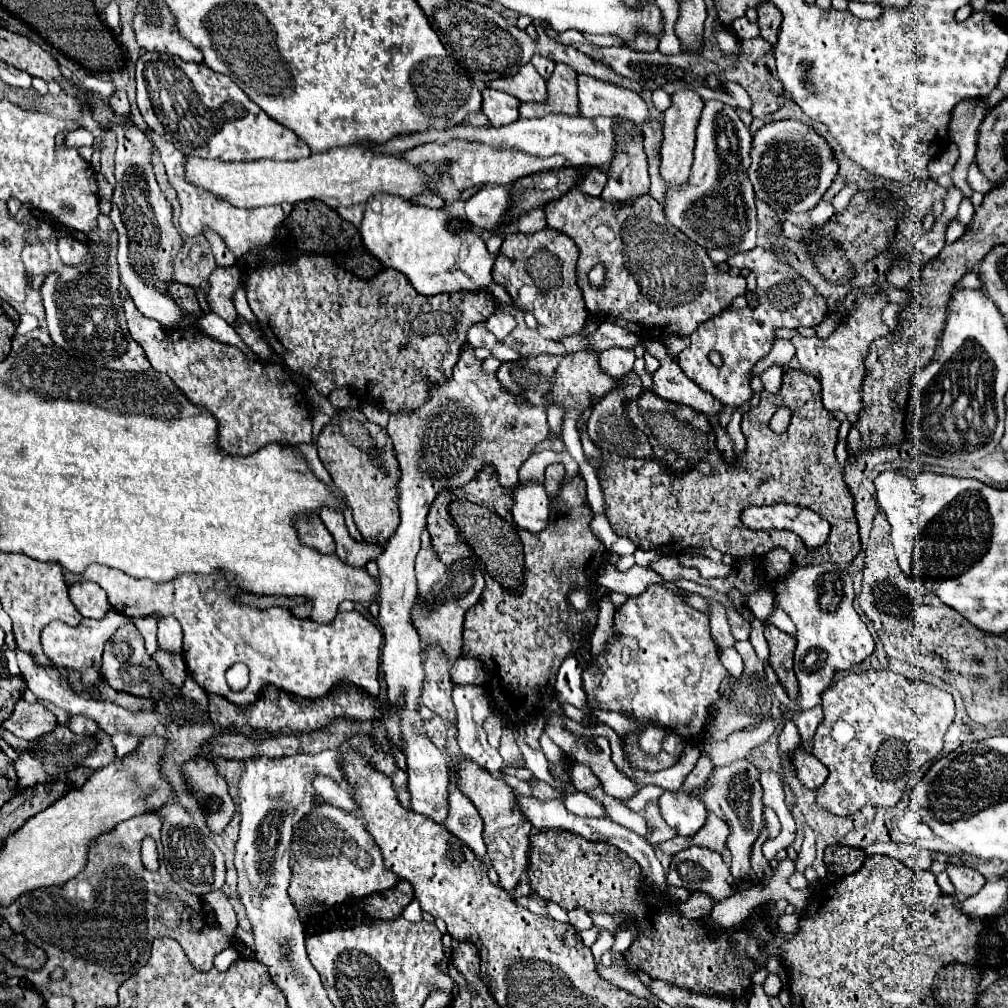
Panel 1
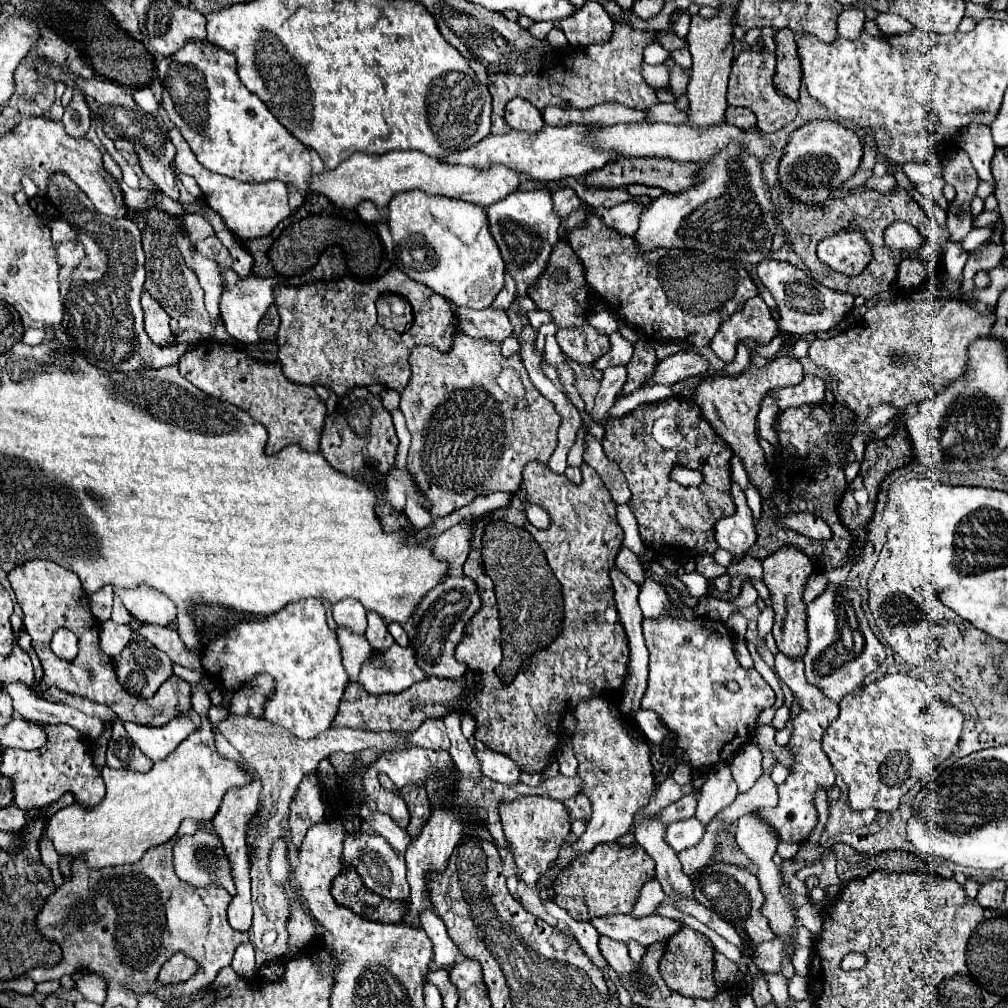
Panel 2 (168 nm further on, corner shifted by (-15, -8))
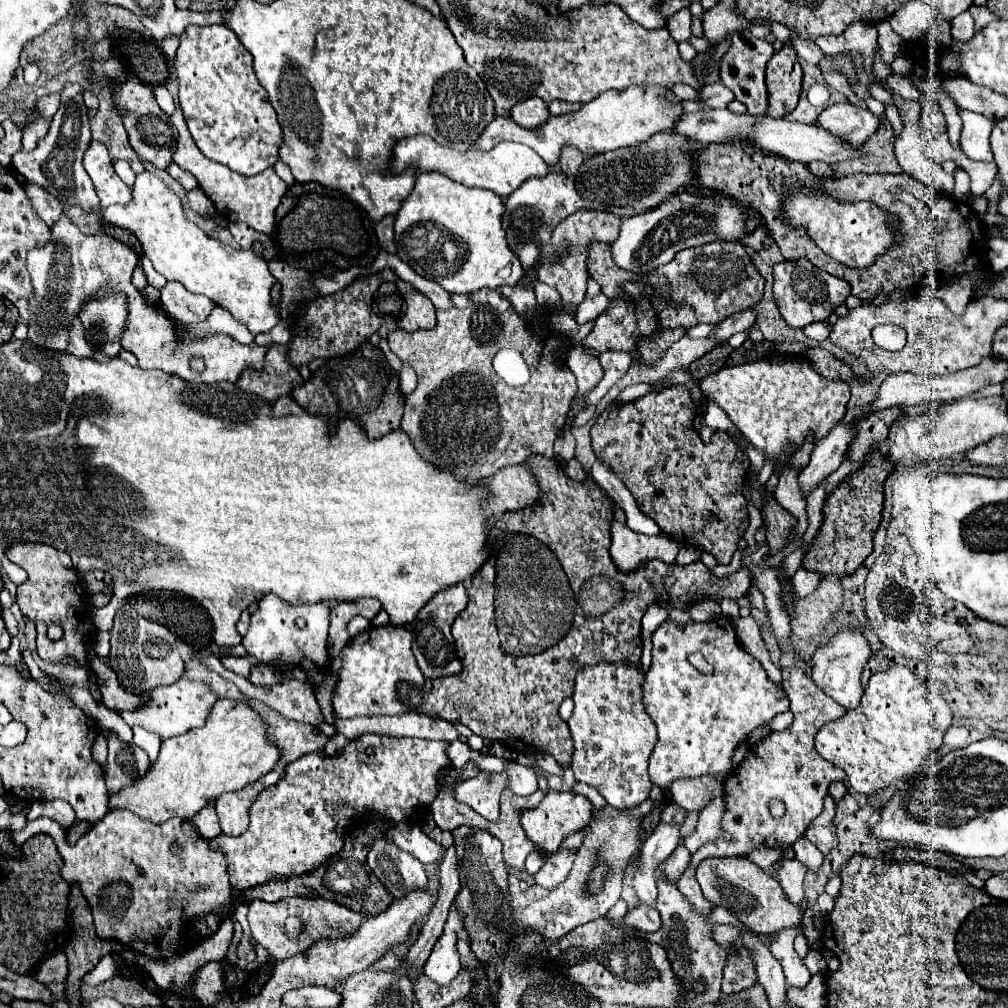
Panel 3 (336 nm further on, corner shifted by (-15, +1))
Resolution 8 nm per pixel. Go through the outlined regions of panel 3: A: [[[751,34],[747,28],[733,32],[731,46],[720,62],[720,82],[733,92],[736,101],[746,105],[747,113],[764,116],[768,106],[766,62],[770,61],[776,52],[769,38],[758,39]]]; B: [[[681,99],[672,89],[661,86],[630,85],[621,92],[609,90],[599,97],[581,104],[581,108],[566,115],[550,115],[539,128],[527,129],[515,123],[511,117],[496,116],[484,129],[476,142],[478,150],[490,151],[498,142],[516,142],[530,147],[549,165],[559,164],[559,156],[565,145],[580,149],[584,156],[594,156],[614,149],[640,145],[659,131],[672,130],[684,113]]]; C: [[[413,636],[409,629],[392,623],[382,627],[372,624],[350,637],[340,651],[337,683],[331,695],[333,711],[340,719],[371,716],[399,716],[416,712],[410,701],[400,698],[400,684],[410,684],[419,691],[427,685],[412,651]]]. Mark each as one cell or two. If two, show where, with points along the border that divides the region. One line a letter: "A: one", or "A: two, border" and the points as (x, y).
A: one
B: one
C: one

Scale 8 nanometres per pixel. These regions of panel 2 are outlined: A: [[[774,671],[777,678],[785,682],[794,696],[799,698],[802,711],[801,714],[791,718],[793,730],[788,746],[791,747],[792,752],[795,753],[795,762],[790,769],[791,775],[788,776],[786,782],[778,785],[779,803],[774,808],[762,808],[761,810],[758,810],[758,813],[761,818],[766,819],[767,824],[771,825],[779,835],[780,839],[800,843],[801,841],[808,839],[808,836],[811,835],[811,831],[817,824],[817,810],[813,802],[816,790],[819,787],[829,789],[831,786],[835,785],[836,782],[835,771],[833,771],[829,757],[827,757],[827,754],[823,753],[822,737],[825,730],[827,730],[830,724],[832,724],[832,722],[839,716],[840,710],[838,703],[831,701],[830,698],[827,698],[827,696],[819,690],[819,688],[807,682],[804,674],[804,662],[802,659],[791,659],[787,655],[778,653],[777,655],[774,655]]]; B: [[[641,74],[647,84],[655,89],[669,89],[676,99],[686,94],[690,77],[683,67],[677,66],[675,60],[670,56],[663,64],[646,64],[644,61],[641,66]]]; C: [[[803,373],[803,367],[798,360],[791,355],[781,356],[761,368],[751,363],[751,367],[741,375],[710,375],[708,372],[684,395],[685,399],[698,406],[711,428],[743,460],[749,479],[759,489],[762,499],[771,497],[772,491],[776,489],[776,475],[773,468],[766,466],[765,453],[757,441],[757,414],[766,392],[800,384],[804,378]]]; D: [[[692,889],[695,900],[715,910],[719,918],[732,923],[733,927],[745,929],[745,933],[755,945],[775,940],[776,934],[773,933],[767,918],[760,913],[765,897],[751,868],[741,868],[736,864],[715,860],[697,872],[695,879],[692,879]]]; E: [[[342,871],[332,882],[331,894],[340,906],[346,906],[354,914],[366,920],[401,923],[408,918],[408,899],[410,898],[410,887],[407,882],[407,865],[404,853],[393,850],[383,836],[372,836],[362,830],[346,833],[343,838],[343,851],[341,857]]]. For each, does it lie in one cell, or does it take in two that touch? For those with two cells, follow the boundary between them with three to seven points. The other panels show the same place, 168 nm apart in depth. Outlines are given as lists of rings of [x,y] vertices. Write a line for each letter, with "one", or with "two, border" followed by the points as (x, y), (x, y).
A: one
B: two, border (663, 63), (670, 71), (669, 88)
C: one
D: one
E: two, border (342, 871), (351, 866), (360, 880), (375, 893), (390, 899), (407, 901)

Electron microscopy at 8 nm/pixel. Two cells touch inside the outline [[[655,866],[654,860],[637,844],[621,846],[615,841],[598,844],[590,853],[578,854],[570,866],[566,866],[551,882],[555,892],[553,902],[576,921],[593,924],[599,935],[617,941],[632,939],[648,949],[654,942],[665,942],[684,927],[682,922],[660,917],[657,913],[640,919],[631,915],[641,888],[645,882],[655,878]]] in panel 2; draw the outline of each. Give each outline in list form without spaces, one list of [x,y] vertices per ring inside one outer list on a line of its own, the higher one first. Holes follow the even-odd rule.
[[[617,842],[598,844],[590,853],[578,857],[552,881],[553,902],[576,921],[590,922],[601,916],[629,914],[637,903],[645,882],[655,878],[656,863],[638,846],[621,846]]]
[[[657,913],[640,919],[633,918],[629,914],[601,916],[591,919],[590,923],[599,935],[617,941],[632,939],[647,949],[654,942],[665,942],[684,927],[682,922],[660,917]]]

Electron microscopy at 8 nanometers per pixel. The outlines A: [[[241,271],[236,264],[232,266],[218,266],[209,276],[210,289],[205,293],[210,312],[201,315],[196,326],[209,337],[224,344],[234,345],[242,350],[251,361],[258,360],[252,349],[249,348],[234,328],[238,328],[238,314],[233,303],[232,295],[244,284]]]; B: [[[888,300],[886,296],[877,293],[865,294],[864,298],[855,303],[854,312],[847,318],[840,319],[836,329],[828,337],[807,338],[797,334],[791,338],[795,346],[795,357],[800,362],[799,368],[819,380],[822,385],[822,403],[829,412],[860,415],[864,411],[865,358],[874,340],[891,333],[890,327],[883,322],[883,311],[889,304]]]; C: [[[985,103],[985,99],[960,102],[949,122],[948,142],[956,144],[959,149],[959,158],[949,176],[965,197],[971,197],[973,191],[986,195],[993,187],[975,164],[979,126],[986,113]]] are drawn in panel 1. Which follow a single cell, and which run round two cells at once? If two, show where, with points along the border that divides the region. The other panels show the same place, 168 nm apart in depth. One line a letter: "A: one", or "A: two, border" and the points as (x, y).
A: two, border (211, 311), (217, 313), (234, 327)
B: one
C: two, border (974, 163), (968, 167), (965, 178), (966, 184), (972, 191)

